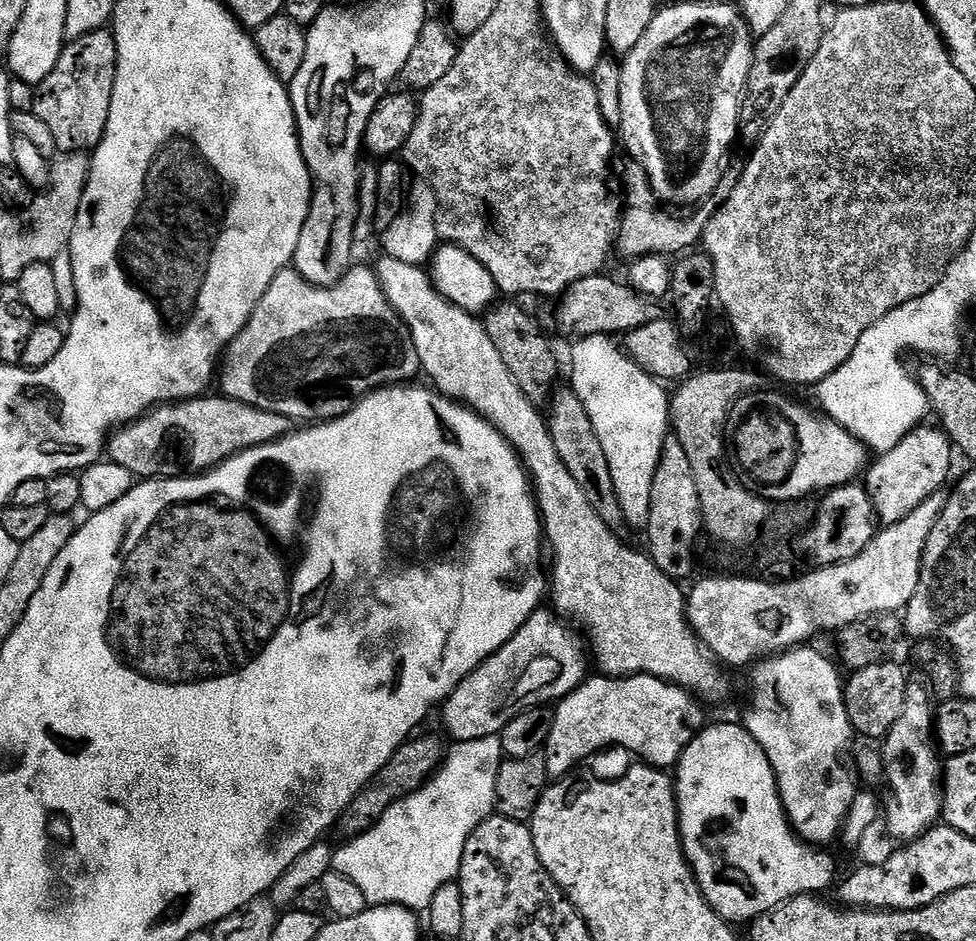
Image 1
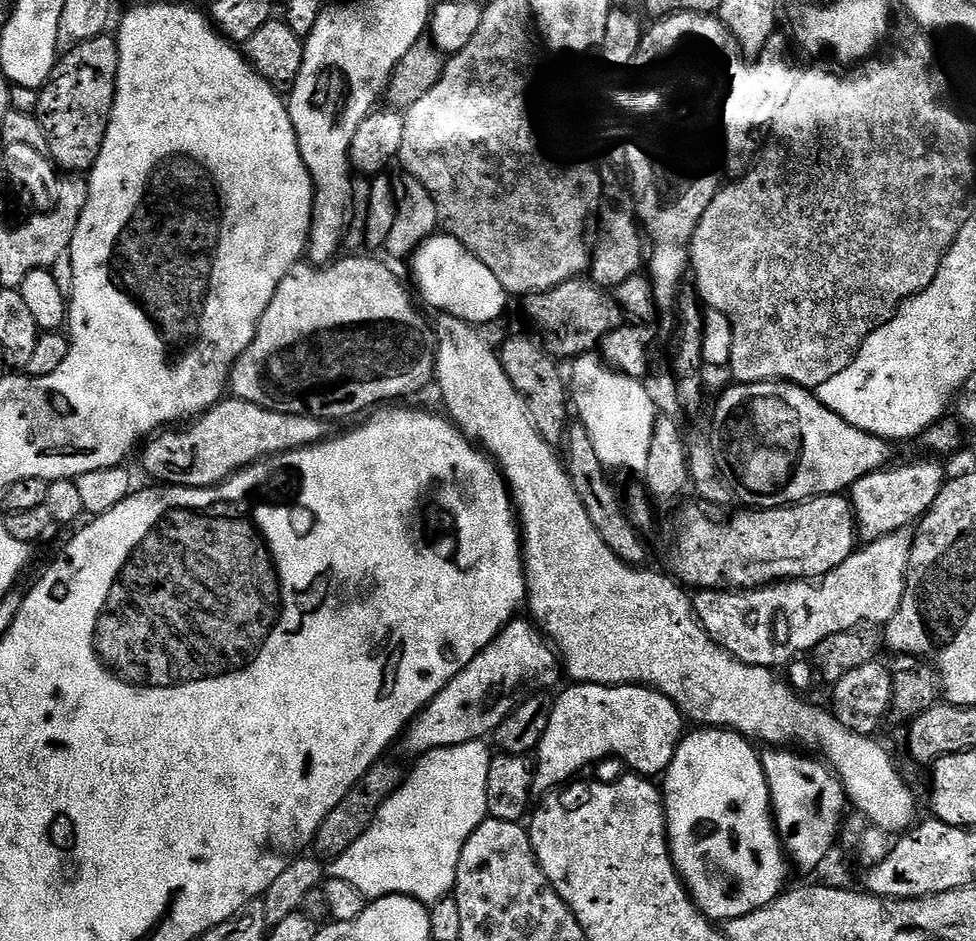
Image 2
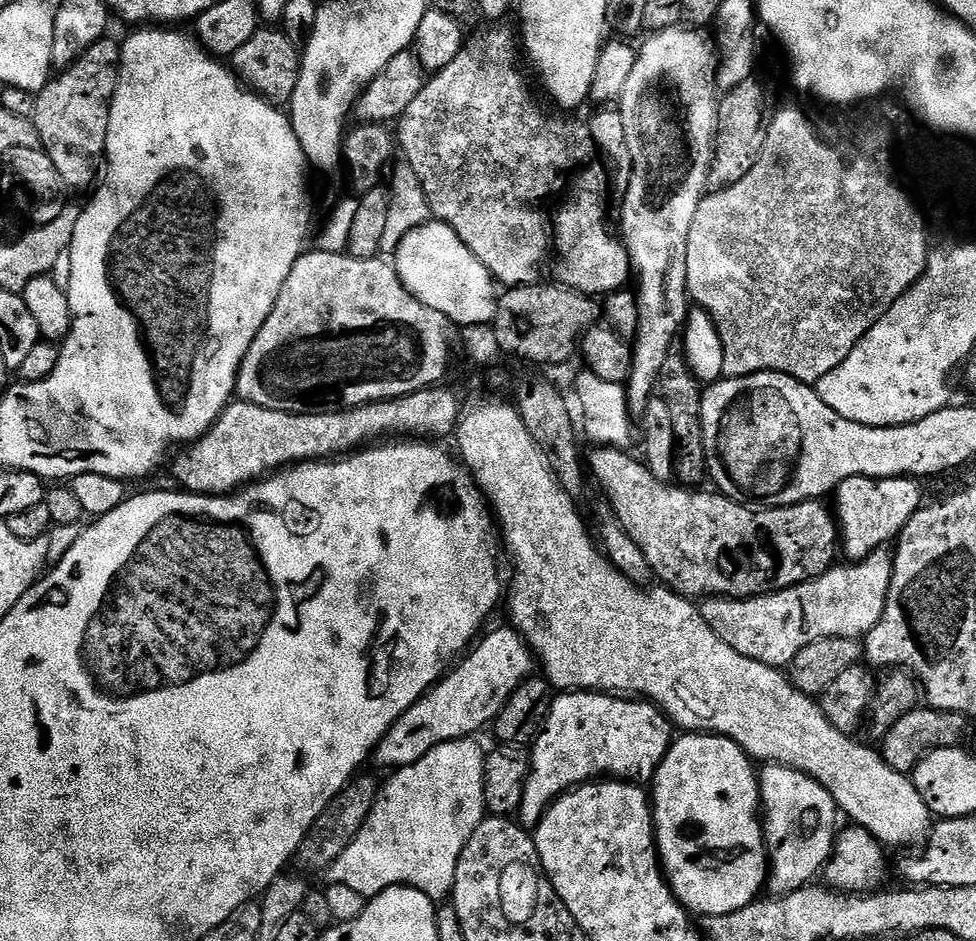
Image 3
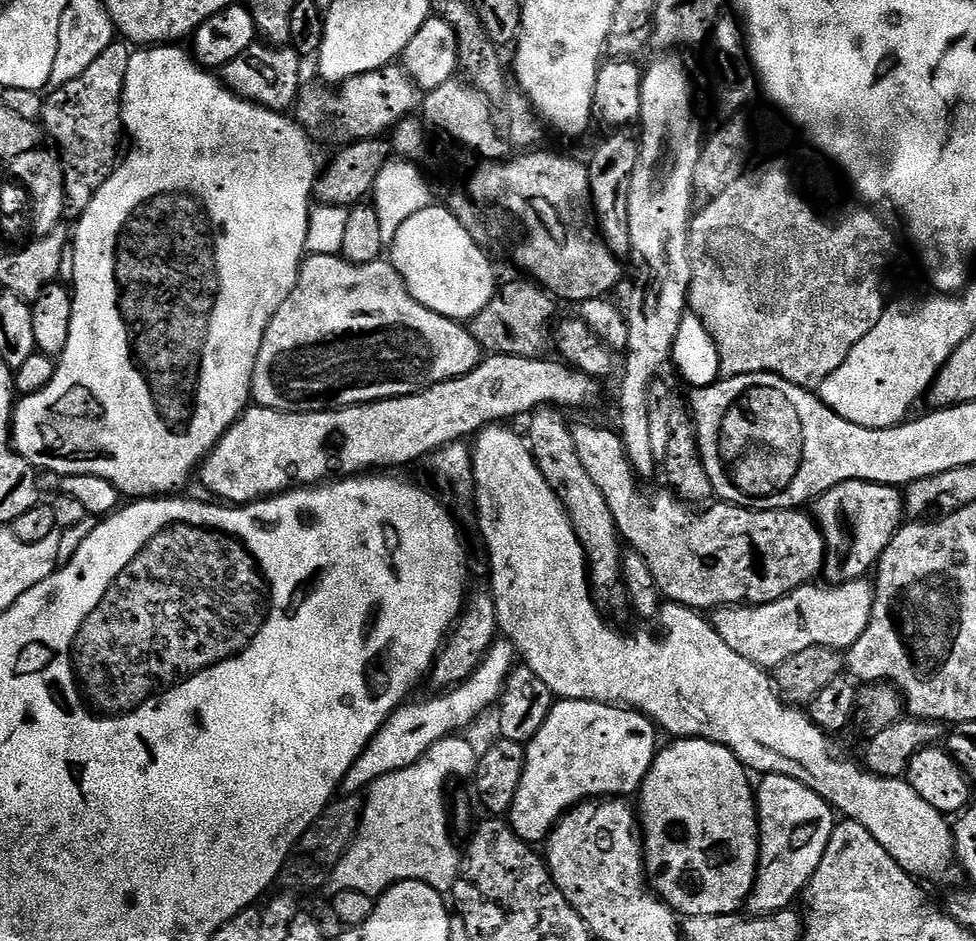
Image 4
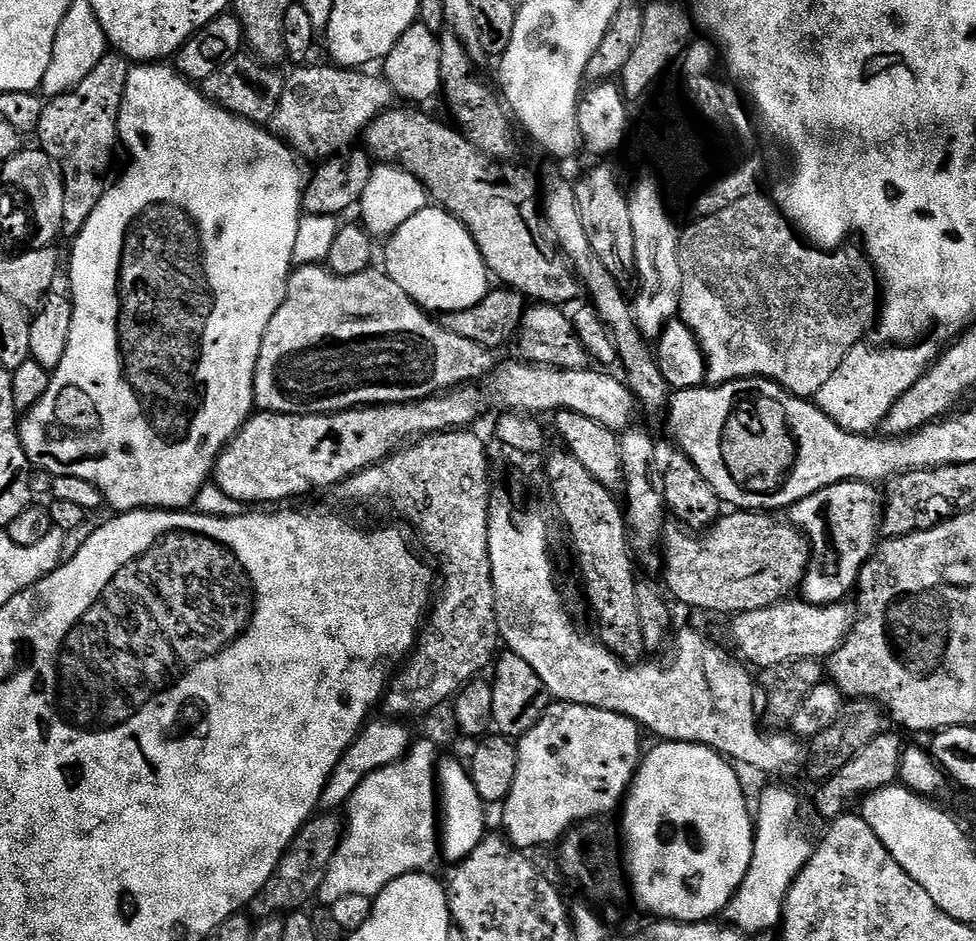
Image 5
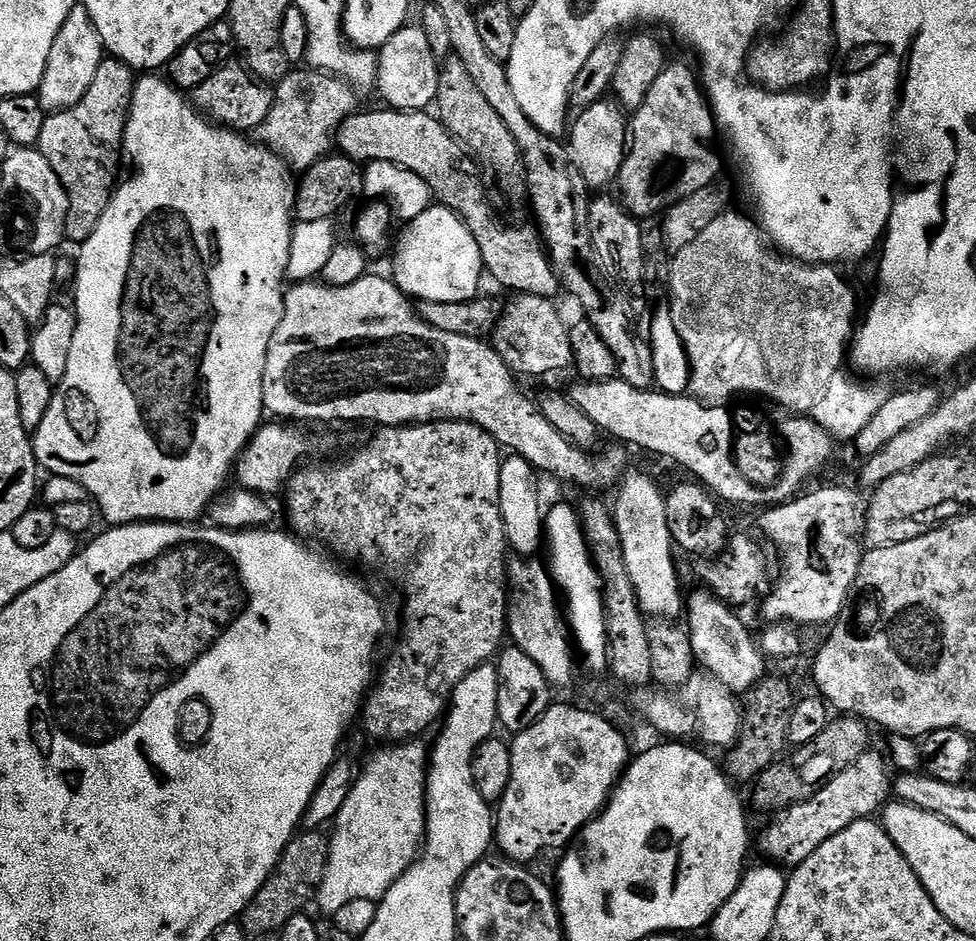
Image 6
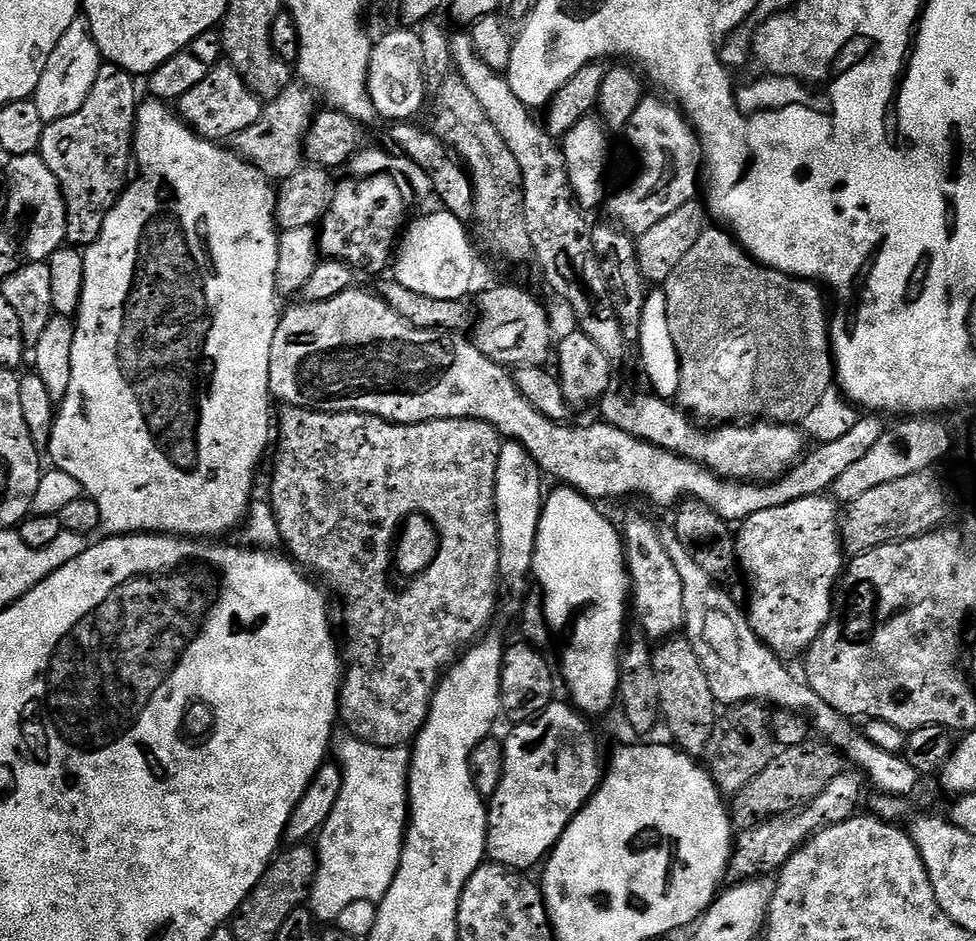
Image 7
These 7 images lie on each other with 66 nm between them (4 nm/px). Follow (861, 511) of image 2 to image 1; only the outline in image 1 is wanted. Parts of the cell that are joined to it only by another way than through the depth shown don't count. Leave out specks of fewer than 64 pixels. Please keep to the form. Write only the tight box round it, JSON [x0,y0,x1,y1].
[866,426,954,526]

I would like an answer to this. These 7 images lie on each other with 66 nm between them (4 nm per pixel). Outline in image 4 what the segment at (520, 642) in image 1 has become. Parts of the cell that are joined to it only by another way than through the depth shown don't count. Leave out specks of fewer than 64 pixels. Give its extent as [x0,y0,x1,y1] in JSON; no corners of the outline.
[342,638,517,796]

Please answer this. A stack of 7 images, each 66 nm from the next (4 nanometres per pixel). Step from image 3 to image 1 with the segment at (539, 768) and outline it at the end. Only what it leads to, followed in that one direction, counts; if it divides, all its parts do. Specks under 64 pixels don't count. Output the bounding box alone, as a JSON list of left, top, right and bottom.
[542,674,705,778]

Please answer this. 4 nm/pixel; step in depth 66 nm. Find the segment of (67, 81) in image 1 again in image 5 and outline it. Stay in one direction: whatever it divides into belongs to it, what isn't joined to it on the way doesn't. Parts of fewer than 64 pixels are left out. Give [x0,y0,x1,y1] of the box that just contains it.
[38,50,129,237]

